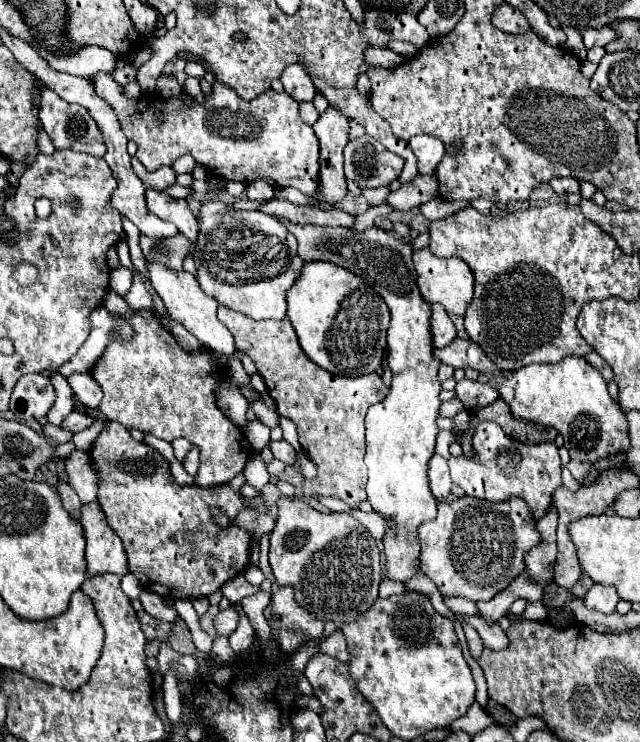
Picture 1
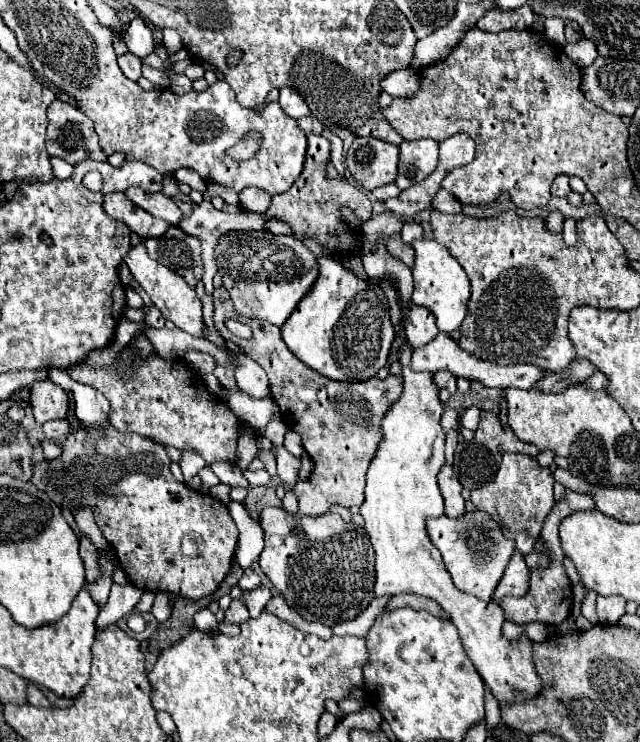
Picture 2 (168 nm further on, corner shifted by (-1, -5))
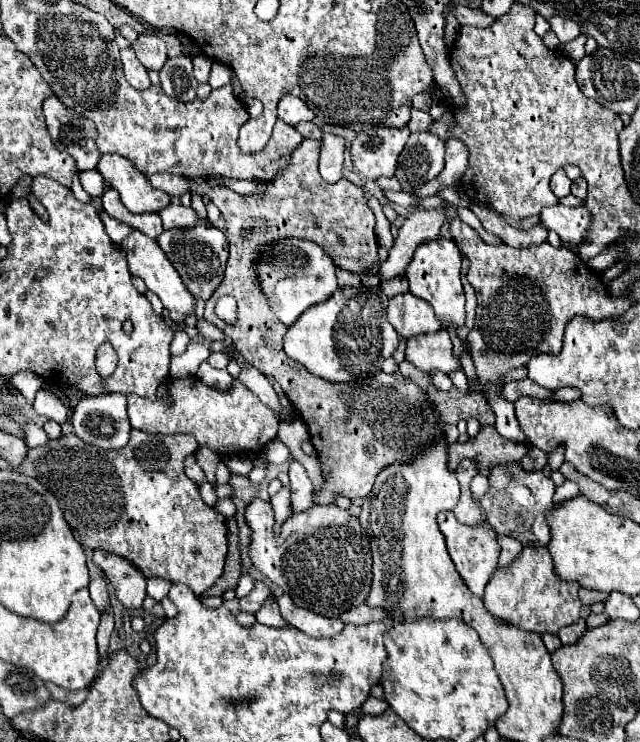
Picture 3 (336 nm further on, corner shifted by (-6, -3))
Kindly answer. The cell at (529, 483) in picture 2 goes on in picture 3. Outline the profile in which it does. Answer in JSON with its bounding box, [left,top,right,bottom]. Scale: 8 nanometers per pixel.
[481,462,555,546]

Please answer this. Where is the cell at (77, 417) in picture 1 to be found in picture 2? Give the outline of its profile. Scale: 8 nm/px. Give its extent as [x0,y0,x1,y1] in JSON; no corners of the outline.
[42,420,70,440]

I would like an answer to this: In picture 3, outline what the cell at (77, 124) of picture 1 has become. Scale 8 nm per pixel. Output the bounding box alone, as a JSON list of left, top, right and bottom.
[43,96,101,170]

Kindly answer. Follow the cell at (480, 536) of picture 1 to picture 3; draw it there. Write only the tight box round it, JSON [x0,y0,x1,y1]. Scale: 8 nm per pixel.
[437,512,501,598]

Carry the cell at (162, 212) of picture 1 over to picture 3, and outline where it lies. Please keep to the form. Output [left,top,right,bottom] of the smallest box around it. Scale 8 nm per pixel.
[97,154,169,212]

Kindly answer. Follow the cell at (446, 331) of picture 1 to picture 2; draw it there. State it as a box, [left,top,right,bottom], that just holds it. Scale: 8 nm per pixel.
[404,306,438,348]

